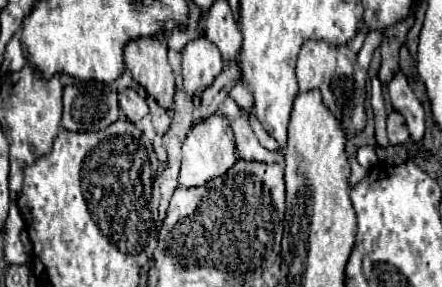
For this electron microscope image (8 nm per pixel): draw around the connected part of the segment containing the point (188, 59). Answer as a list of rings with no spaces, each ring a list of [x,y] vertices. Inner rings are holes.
[[[206,37],[188,43],[182,51],[180,61],[184,95],[190,101],[200,99],[202,93],[212,85],[214,77],[222,71],[222,67],[224,63],[218,49],[214,49],[214,45],[206,41]]]

